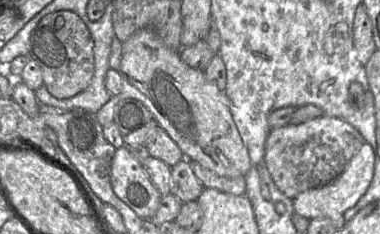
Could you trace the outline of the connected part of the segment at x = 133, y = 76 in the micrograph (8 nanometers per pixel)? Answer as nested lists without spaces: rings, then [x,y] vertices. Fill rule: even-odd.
[[[139,29],[122,43],[120,73],[121,93],[113,95],[95,113],[103,127],[113,122],[115,107],[121,98],[135,98],[147,106],[185,158],[220,176],[246,176],[251,160],[234,122],[228,97],[206,77],[204,71],[184,63],[180,51],[168,47],[153,30]]]

